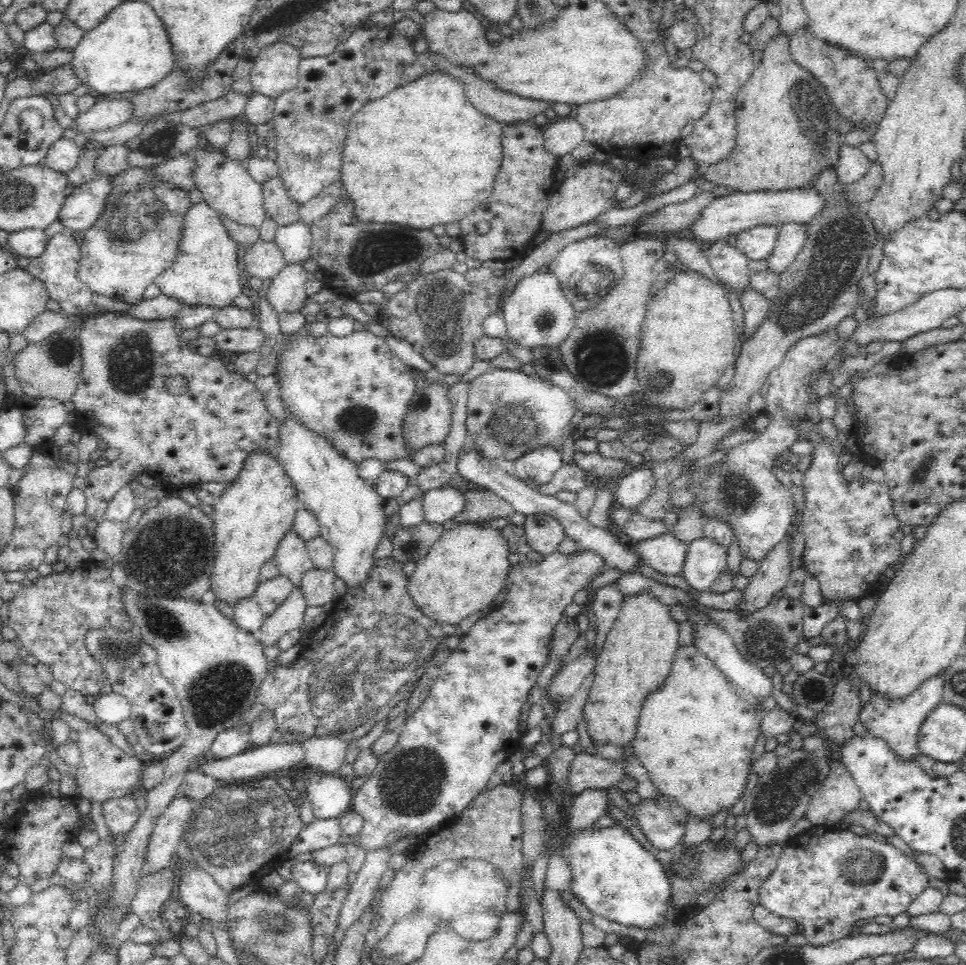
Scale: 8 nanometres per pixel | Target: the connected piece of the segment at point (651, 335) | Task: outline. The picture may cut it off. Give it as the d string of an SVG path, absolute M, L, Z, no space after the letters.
M676 268L674 277L663 288L655 291L653 298L647 302L642 322L642 346L640 346L640 356L637 358L638 397L646 404L659 406L664 411L687 410L717 384L728 365L735 363L735 344L733 314L724 287L712 282L703 273Z

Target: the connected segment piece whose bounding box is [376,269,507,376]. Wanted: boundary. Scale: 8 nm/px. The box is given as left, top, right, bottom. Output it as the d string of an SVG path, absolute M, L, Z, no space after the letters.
M444 269L439 270L433 273L428 273L425 275L416 275L415 279L412 279L408 284L406 284L406 288L400 289L396 294L392 294L391 297L387 298L387 305L377 310L377 320L380 322L384 327L386 327L389 331L391 336L396 336L396 338L402 338L405 340L407 344L411 344L413 346L413 350L421 354L422 358L425 358L430 364L434 365L434 374L437 375L464 375L467 371L469 371L473 367L473 363L475 362L474 358L474 345L482 336L485 335L484 329L482 327L482 323L486 320L491 314L495 313L499 302L499 294L504 291L506 287L507 280L504 276L495 276L492 275L488 280L478 284L468 283L466 281L465 275L454 271L453 269Z

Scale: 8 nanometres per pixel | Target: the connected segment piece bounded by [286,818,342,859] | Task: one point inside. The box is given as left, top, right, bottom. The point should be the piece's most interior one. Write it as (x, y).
(320, 833)

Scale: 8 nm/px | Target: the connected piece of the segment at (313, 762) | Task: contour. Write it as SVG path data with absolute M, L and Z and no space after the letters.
M326 735L306 738L300 742L304 749L303 767L315 769L320 773L339 773L344 764L349 742L346 739Z

